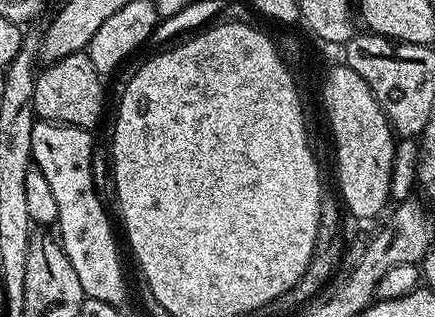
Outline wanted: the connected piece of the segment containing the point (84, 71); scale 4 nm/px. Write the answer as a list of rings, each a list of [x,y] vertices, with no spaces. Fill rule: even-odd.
[[[86,52],[71,54],[57,62],[47,63],[37,73],[32,108],[37,119],[92,130],[104,114],[104,82]]]

